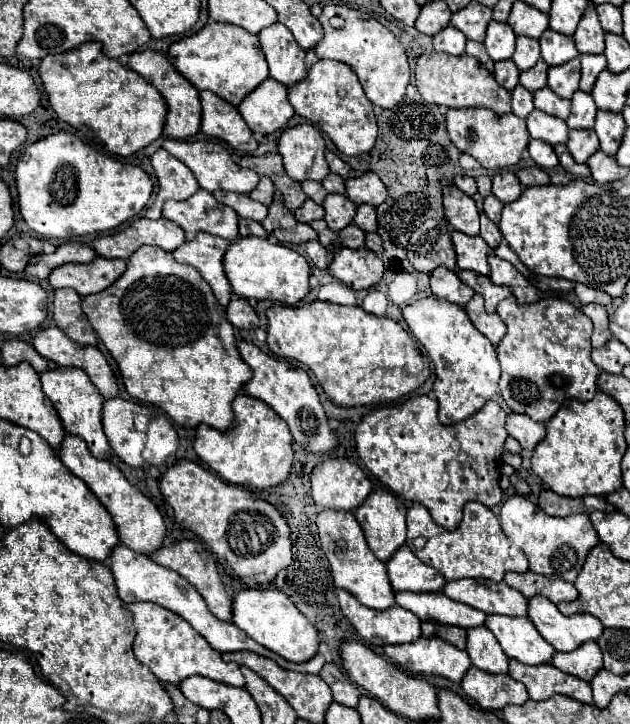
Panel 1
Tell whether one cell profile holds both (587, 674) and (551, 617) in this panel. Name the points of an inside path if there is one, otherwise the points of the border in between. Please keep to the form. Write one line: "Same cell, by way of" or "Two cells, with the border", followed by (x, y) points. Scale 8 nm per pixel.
Two cells, with the border (556, 651), (564, 653), (572, 652), (575, 648), (580, 648), (581, 644), (584, 644), (585, 642), (596, 641)

